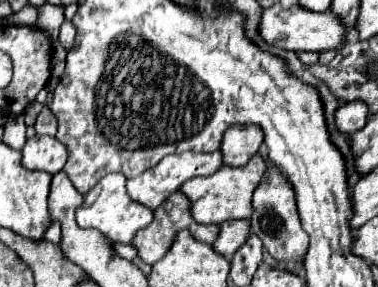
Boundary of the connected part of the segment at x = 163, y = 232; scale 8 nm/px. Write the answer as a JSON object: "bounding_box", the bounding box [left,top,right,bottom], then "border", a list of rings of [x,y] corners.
{"bounding_box":[133,191,219,265],"border":[[[181,191],[171,193],[171,195],[153,211],[153,215],[155,215],[153,221],[151,221],[145,229],[137,231],[137,233],[135,233],[135,239],[133,239],[133,247],[137,249],[139,259],[141,259],[143,263],[147,263],[147,265],[157,263],[157,261],[167,253],[169,245],[171,245],[173,239],[175,239],[175,233],[181,231],[181,229],[187,229],[197,241],[207,243],[207,245],[215,243],[215,235],[219,235],[219,227],[217,227],[217,225],[201,225],[201,223],[197,223],[197,221],[191,219],[189,201],[187,201],[187,197],[185,197]]]}

